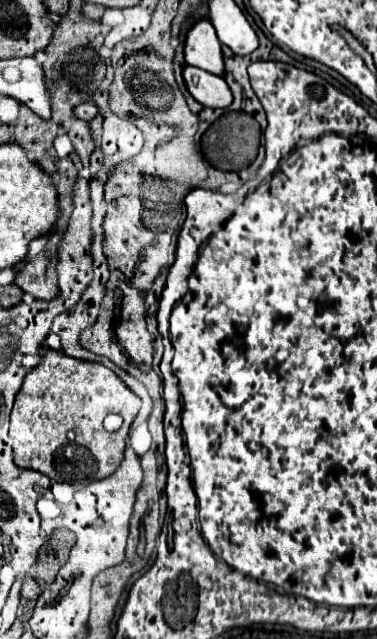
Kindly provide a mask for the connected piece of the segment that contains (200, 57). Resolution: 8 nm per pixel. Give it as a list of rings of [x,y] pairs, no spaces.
[[[207,17],[199,19],[185,37],[185,61],[213,75],[223,75],[223,53]]]

